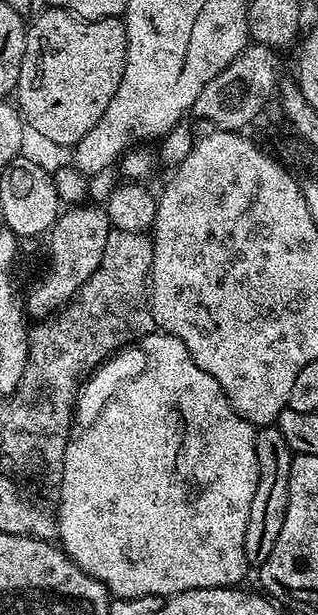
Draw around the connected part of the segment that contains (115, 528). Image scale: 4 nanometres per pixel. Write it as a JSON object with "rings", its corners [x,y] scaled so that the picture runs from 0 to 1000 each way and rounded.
{"rings":[[[472,543],[437,554],[434,572],[447,580],[447,597],[431,603],[431,611],[418,618],[403,618],[327,659],[314,663],[314,672],[280,686],[267,696],[242,694],[226,707],[214,711],[214,724],[201,733],[201,756],[189,766],[189,779],[182,792],[189,792],[189,826],[173,828],[176,836],[176,865],[182,870],[182,885],[211,904],[270,933],[283,933],[308,946],[321,946],[340,956],[343,964],[365,972],[434,972],[447,966],[484,966],[487,969],[557,969],[566,963],[585,959],[610,959],[613,956],[726,956],[758,948],[755,941],[767,937],[767,928],[783,928],[786,919],[774,914],[774,894],[767,883],[774,881],[774,842],[786,842],[786,816],[799,816],[799,797],[811,797],[811,738],[799,732],[799,719],[805,717],[805,696],[783,689],[777,683],[761,681],[752,673],[730,663],[730,657],[711,647],[711,641],[698,634],[698,628],[686,628],[686,621],[673,615],[660,615],[660,608],[648,608],[648,602],[635,602],[635,595],[623,595],[623,589],[610,589],[610,582],[597,582],[597,569],[585,569],[585,563],[572,554],[535,556],[547,559],[547,572],[535,569],[535,579],[516,566],[516,615],[484,615],[484,608],[472,602]]]}

